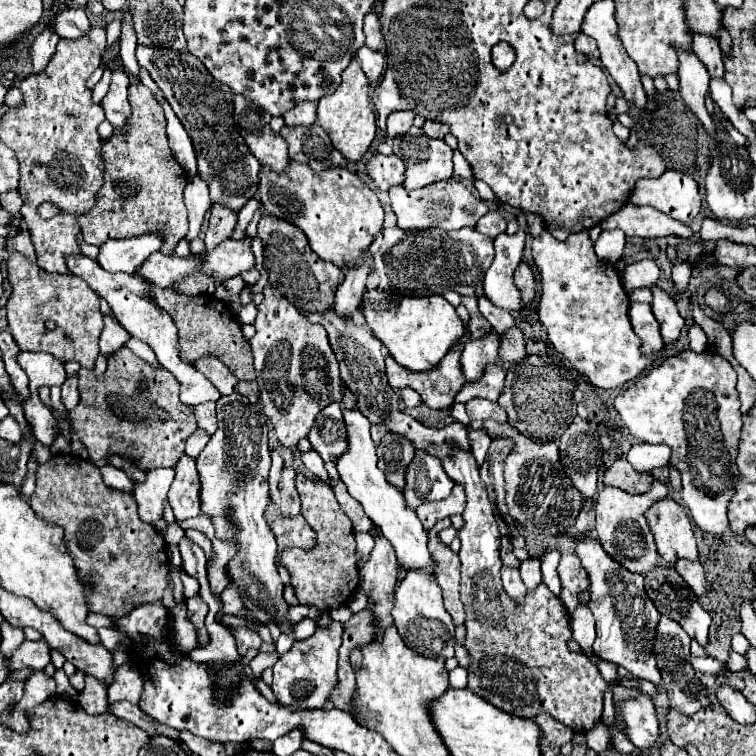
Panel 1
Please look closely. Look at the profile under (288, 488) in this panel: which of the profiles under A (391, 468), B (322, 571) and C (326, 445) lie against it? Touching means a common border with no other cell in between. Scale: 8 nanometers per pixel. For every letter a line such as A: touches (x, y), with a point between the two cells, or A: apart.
A: apart
B: touches (298, 494)
C: apart

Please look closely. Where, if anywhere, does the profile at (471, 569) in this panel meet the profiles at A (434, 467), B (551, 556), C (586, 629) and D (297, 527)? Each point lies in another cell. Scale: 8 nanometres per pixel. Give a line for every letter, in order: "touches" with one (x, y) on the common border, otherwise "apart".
A: touches (446, 472)
B: touches (549, 589)
C: touches (570, 626)
D: apart

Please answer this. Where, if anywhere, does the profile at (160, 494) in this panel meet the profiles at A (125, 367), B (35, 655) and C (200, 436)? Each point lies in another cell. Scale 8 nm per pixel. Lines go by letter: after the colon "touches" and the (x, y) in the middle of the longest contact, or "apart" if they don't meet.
A: touches (159, 468)
B: apart
C: apart

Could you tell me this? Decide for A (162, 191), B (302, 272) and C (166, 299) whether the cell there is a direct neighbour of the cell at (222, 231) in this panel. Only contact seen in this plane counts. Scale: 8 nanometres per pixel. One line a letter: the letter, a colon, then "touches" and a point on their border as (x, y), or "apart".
A: apart
B: apart
C: apart

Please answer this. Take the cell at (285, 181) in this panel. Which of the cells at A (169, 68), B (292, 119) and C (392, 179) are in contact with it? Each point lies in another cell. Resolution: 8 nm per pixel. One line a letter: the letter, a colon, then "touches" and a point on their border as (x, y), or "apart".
A: touches (258, 187)
B: apart
C: touches (374, 189)

